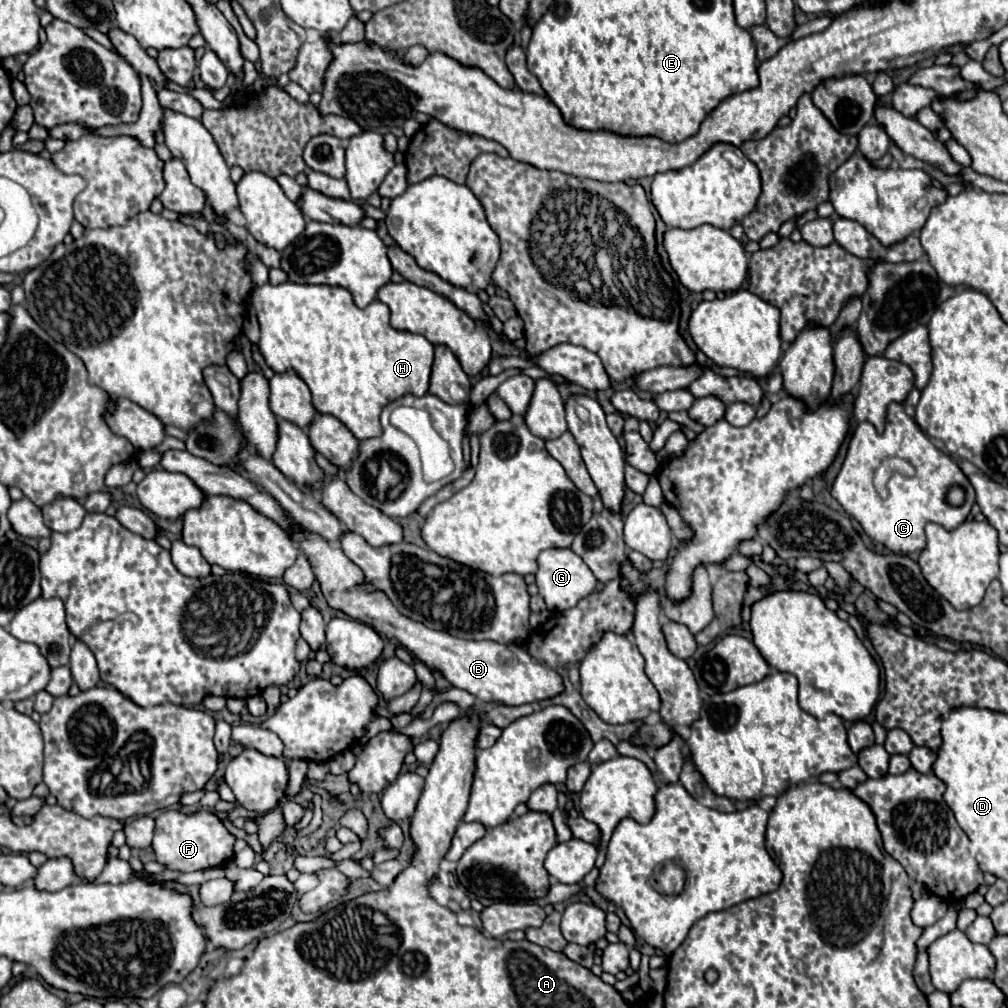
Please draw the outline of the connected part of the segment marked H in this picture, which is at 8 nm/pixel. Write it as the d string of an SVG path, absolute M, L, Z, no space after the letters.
M284 282L280 286L264 284L260 288L254 288L248 296L248 308L254 308L260 322L258 350L264 356L266 364L274 372L292 368L292 372L296 372L296 376L308 384L314 408L318 412L336 416L358 440L382 434L378 418L388 402L404 394L424 396L428 392L434 346L420 334L400 332L392 328L390 310L380 300L374 300L362 310L354 304L346 288Z

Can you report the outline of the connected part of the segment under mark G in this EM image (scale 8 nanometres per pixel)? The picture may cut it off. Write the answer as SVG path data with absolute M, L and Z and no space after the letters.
M550 548L550 550L540 552L540 556L538 556L536 584L540 588L540 596L544 598L550 612L564 612L572 606L576 606L578 600L582 600L584 596L594 592L596 582L598 580L592 574L592 570L570 548Z

